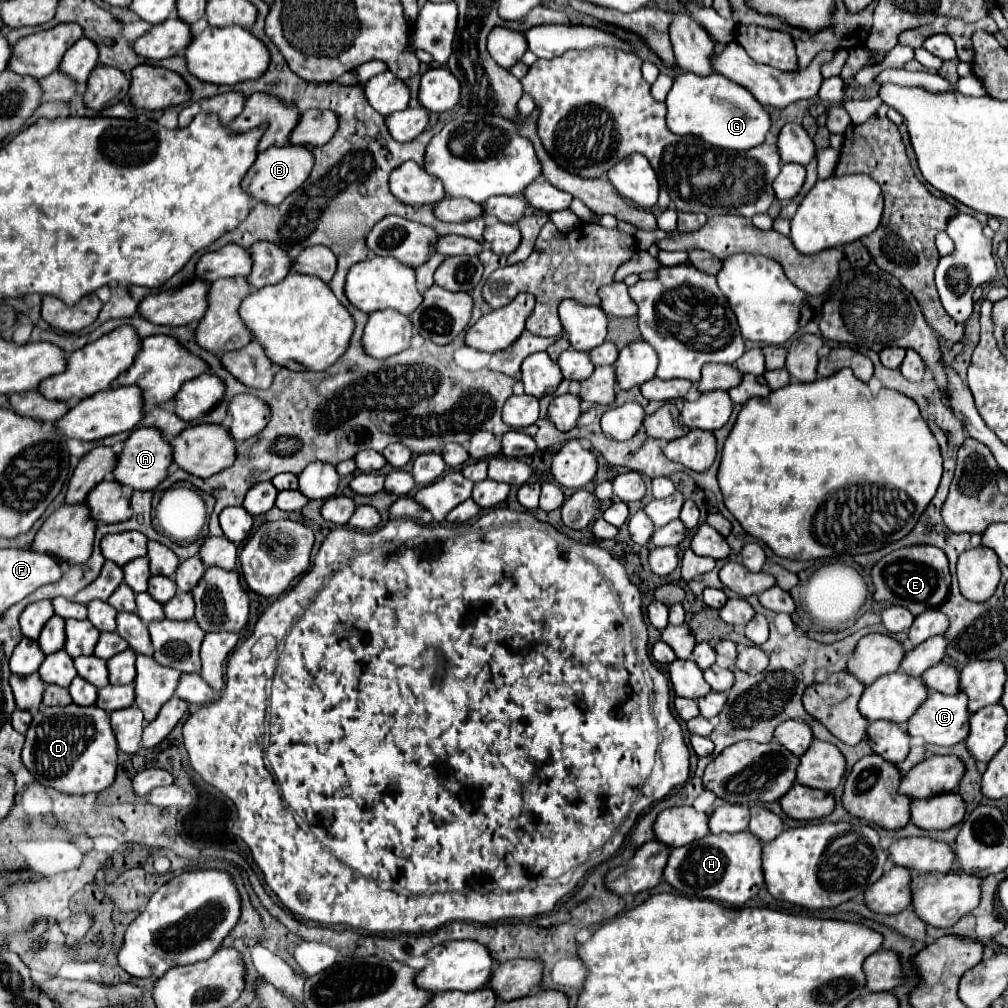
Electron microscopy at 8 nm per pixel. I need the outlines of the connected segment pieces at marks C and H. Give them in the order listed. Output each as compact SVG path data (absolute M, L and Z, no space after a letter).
M930 693L908 719L906 733L910 737L920 735L930 745L956 745L966 739L970 731L968 721L970 713L966 711L966 695Z
M748 831L734 835L706 835L694 843L688 843L686 847L670 849L664 881L684 897L702 897L730 907L742 907L764 885L762 843L758 843L758 839L754 839L754 835Z

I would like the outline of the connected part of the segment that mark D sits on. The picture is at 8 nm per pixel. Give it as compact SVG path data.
M40 707L26 731L22 763L32 777L66 795L100 793L116 775L116 743L106 711L94 707Z

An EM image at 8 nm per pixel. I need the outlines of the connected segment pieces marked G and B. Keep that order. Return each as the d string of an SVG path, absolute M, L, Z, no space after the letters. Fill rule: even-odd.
M692 73L674 75L674 85L666 97L666 123L676 135L694 135L702 141L720 147L746 151L764 143L770 129L770 115L766 109L738 83L720 73L698 77Z
M290 145L270 147L268 151L262 151L256 157L254 165L242 179L242 189L256 201L280 205L286 199L286 195L296 191L306 181L306 175L310 175L312 165L314 165L314 157L310 151L306 151L306 147L290 147Z

